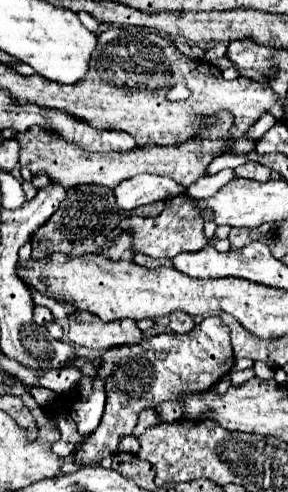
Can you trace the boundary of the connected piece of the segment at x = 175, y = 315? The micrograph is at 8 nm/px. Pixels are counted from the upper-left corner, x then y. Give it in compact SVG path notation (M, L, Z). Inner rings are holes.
M172 312L168 326L174 334L188 334L194 328L194 318L186 312Z

